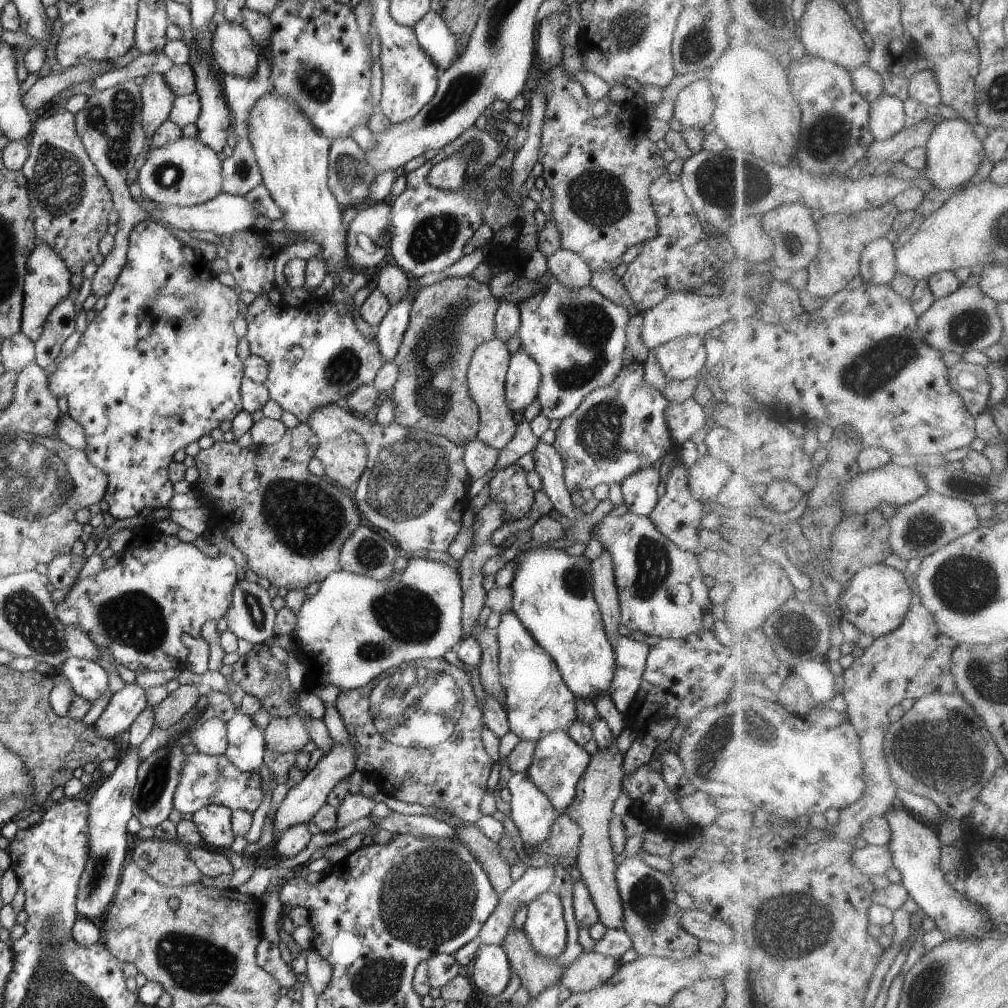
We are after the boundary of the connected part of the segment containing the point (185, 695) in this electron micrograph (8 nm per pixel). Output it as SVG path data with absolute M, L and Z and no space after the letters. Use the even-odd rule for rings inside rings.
M197 684L180 685L160 704L152 707L155 724L161 729L168 730L203 701L203 693L204 688Z

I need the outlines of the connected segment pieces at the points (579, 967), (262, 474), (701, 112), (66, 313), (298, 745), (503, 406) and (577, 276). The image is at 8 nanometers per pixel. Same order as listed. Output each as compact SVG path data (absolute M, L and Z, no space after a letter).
M582 951L568 966L563 968L560 984L571 993L583 993L603 985L613 977L620 960L596 951Z
M300 423L295 428L286 429L284 436L273 445L257 445L252 443L248 447L242 448L237 440L230 442L216 441L210 448L200 449L196 456L193 456L196 468L198 469L199 476L195 482L193 482L191 488L197 490L200 494L201 506L208 508L208 532L205 537L209 537L210 534L214 534L214 530L221 531L221 533L230 541L235 544L235 547L245 556L247 559L247 566L258 577L268 578L272 586L280 588L284 586L289 591L292 589L304 589L313 582L322 582L329 574L334 571L340 571L340 551L343 547L344 541L356 530L356 527L360 526L360 513L355 505L355 500L344 494L342 489L334 484L330 484L325 477L317 477L308 471L308 462L315 456L317 446L319 445L319 438L314 434L314 431L308 426L308 424Z
M705 76L678 90L673 117L684 127L709 129L715 109L710 83Z
M73 297L61 300L46 317L43 324L42 336L35 342L34 362L45 369L60 354L62 344L70 338L75 331L76 308L74 308Z
M300 715L273 718L264 730L266 748L274 752L299 753L312 741L309 728Z
M494 338L475 348L467 370L467 383L472 400L479 410L477 438L485 445L502 450L516 434L517 423L505 395L505 378L509 367L510 350L502 339Z
M560 247L547 258L547 272L559 279L568 289L581 289L590 284L592 271L575 252Z

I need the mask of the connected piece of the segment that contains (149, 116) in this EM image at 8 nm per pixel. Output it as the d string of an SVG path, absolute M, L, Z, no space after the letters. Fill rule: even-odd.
M148 73L145 82L139 86L141 92L141 123L146 131L146 146L144 152L138 154L134 168L139 171L146 162L146 156L151 146L150 138L154 131L169 119L174 99L177 97L166 82L163 74Z

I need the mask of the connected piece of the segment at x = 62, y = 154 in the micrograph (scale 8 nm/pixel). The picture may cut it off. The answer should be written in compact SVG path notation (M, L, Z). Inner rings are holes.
M64 109L43 110L34 121L27 141L29 155L21 171L28 184L31 219L37 242L47 244L56 254L59 254L71 275L78 274L99 253L100 239L105 235L109 225L108 214L114 210L110 191L89 159L80 135L76 132L75 114Z

